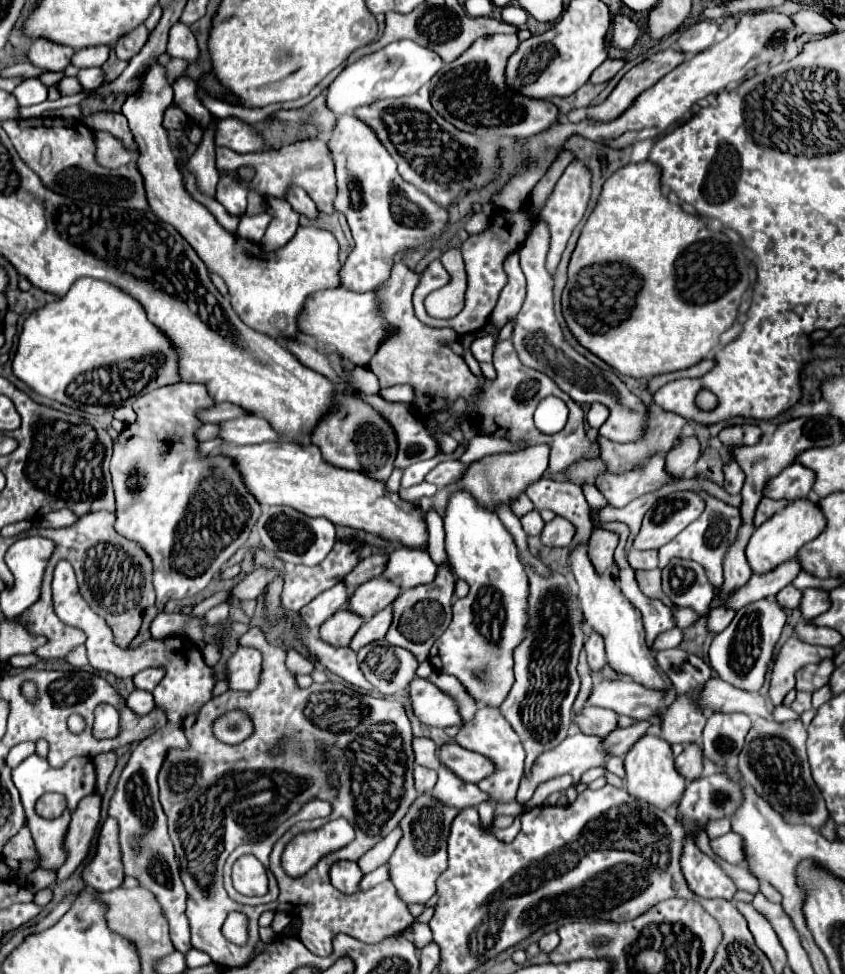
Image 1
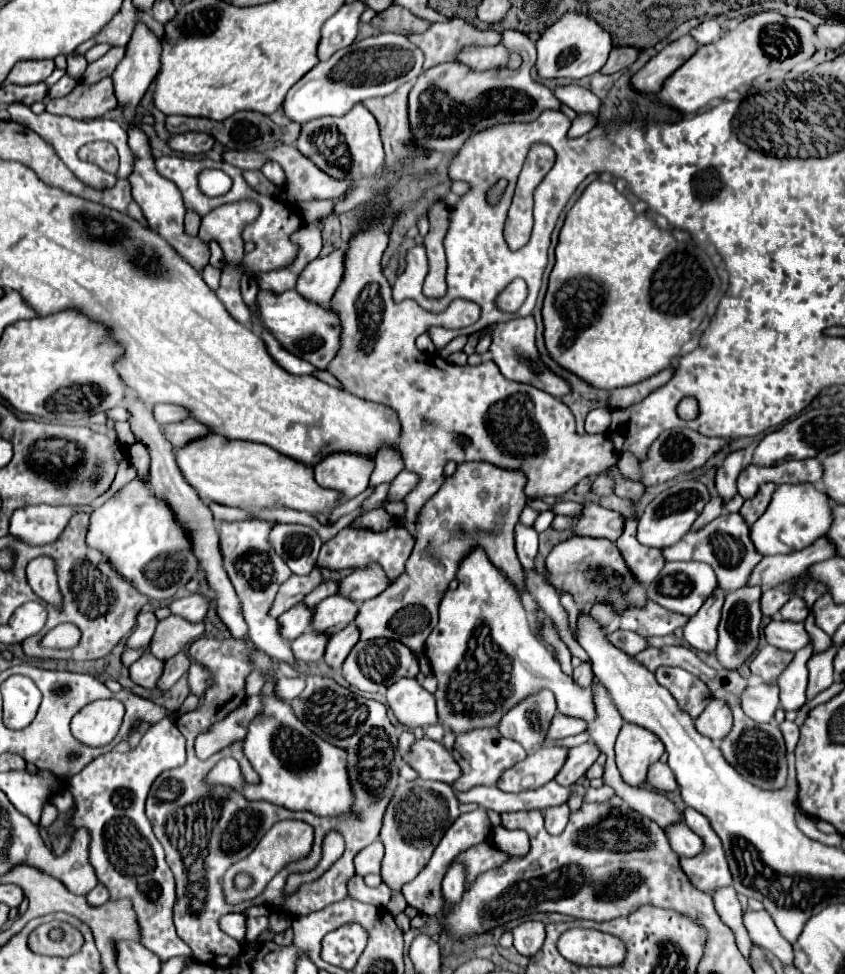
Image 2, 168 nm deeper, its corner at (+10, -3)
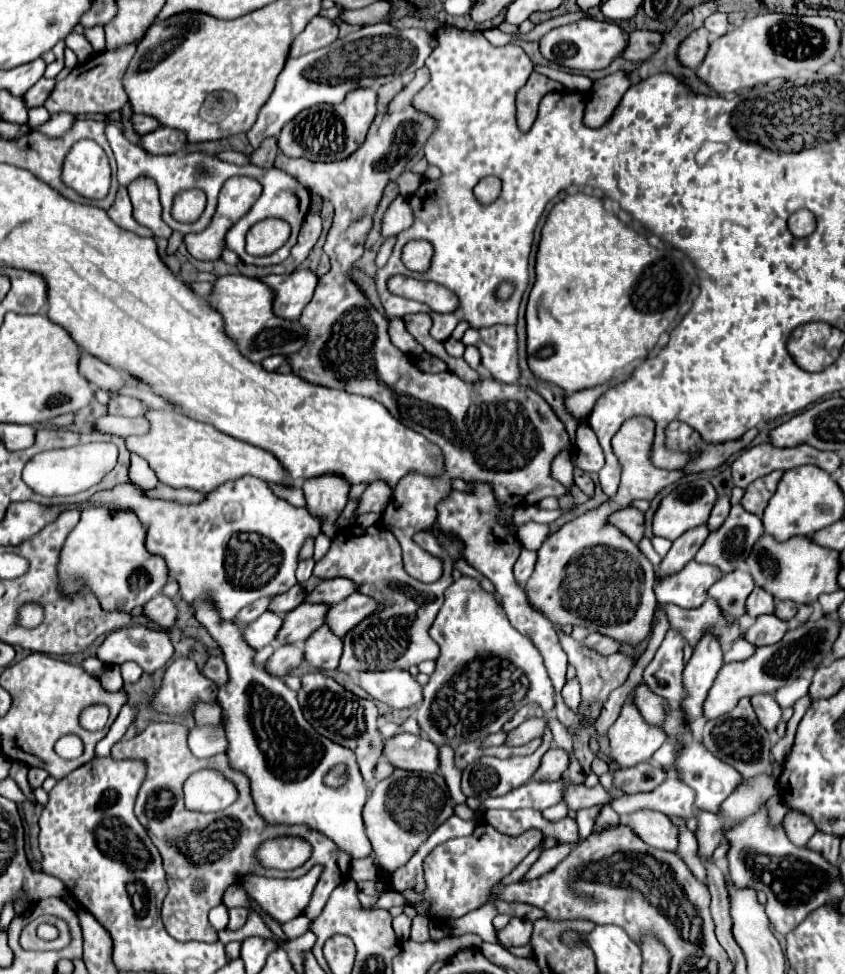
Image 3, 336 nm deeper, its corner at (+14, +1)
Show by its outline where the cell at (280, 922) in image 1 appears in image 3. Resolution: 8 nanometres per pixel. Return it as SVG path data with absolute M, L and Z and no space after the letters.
M230 908L230 922L228 922L228 930L238 930L244 926L248 910L246 908Z

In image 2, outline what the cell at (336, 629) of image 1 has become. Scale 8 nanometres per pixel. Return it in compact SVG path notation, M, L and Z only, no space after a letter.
M316 630L304 632L300 638L292 642L294 656L302 662L320 662L324 658L324 650L330 634L320 634Z

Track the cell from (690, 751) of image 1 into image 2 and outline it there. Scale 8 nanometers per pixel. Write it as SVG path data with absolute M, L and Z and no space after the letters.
M656 762L650 766L650 772L648 772L648 784L654 786L656 790L660 792L672 792L672 790L678 790L678 782L670 770L668 764L664 762Z

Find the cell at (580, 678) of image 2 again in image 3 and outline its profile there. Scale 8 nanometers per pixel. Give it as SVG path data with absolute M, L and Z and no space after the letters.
M576 678L566 682L566 686L562 688L562 698L564 698L564 704L568 708L578 708L578 704L580 704L580 684L576 682Z

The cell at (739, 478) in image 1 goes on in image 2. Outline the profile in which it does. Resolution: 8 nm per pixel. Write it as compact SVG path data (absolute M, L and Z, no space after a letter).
M712 494L712 502L708 502L708 506L704 506L700 518L694 522L692 530L698 530L702 526L706 526L708 522L712 522L714 518L718 518L722 514L722 498L718 494Z

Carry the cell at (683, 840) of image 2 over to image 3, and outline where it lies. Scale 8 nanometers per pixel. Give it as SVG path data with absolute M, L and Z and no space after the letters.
M638 810L624 818L624 824L648 846L658 850L676 850L676 828L668 816L656 810Z

